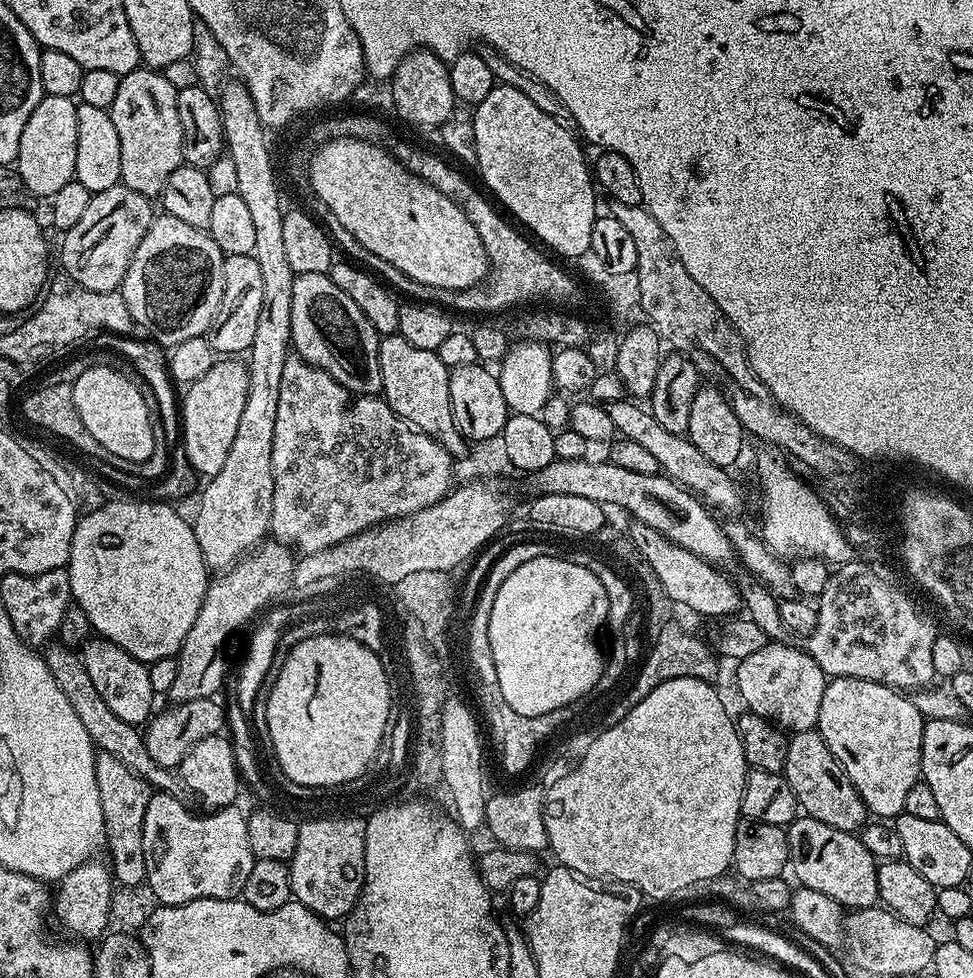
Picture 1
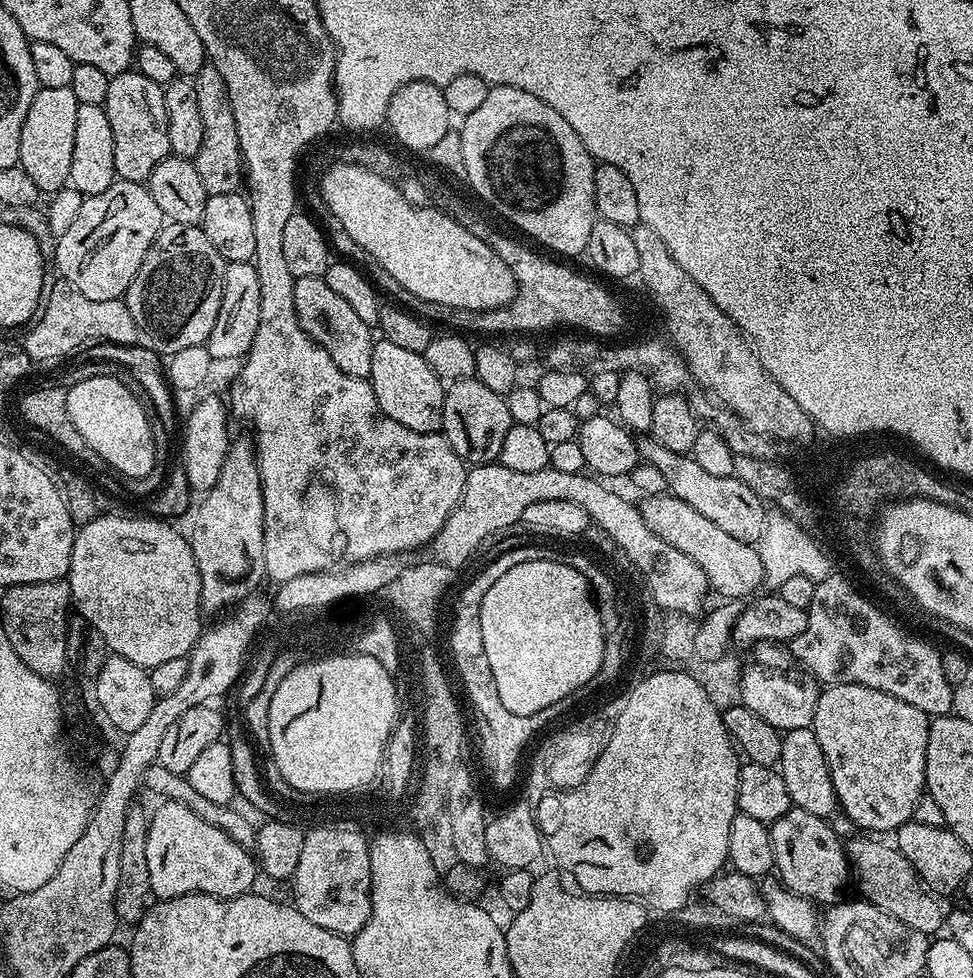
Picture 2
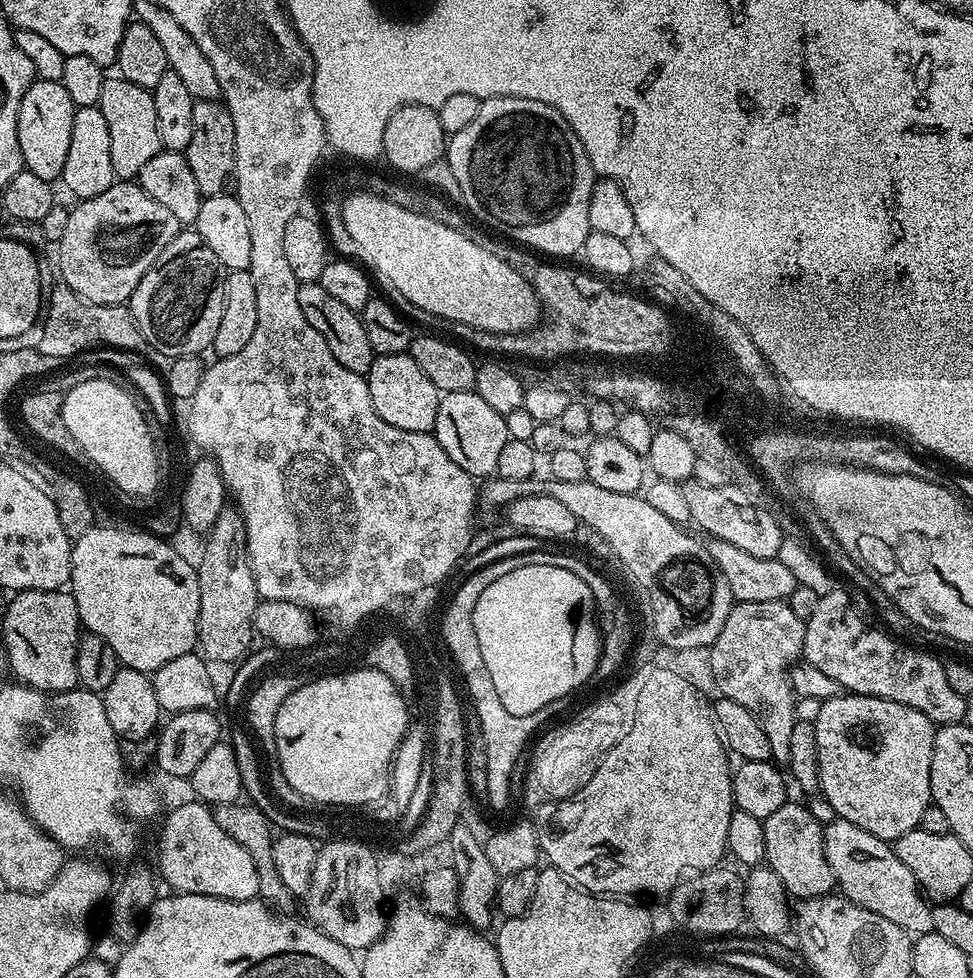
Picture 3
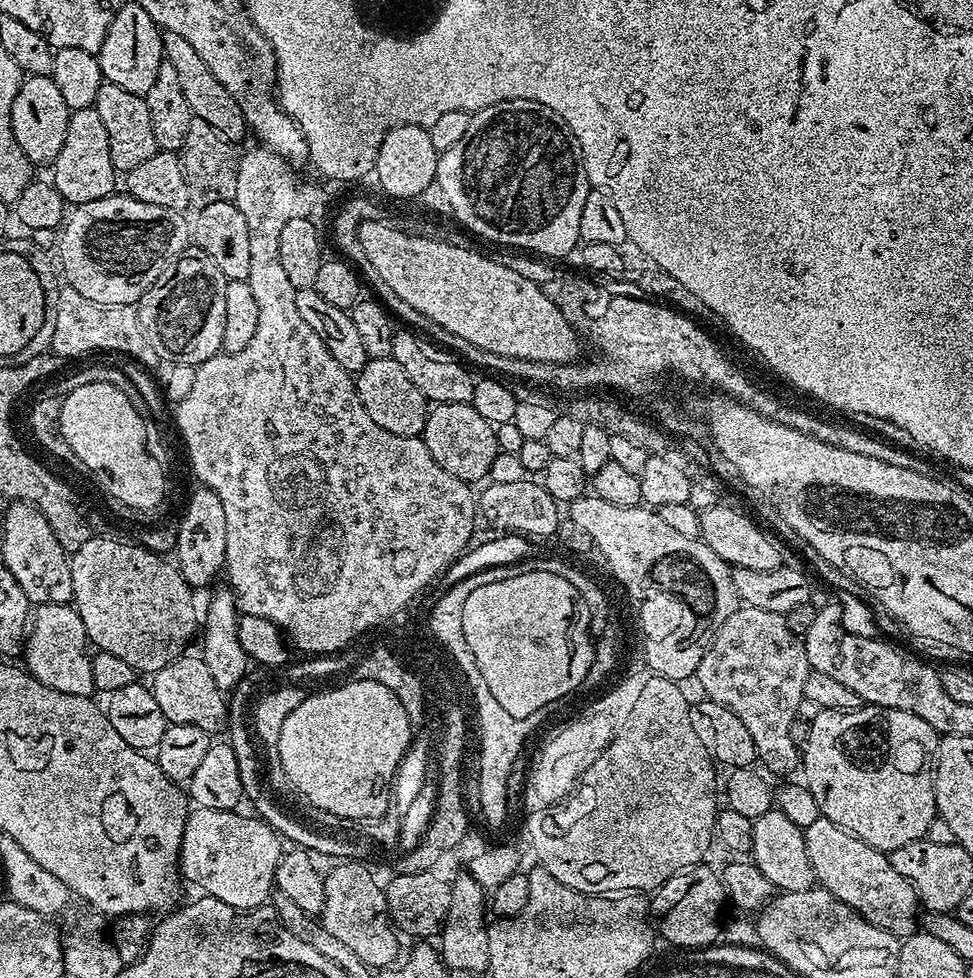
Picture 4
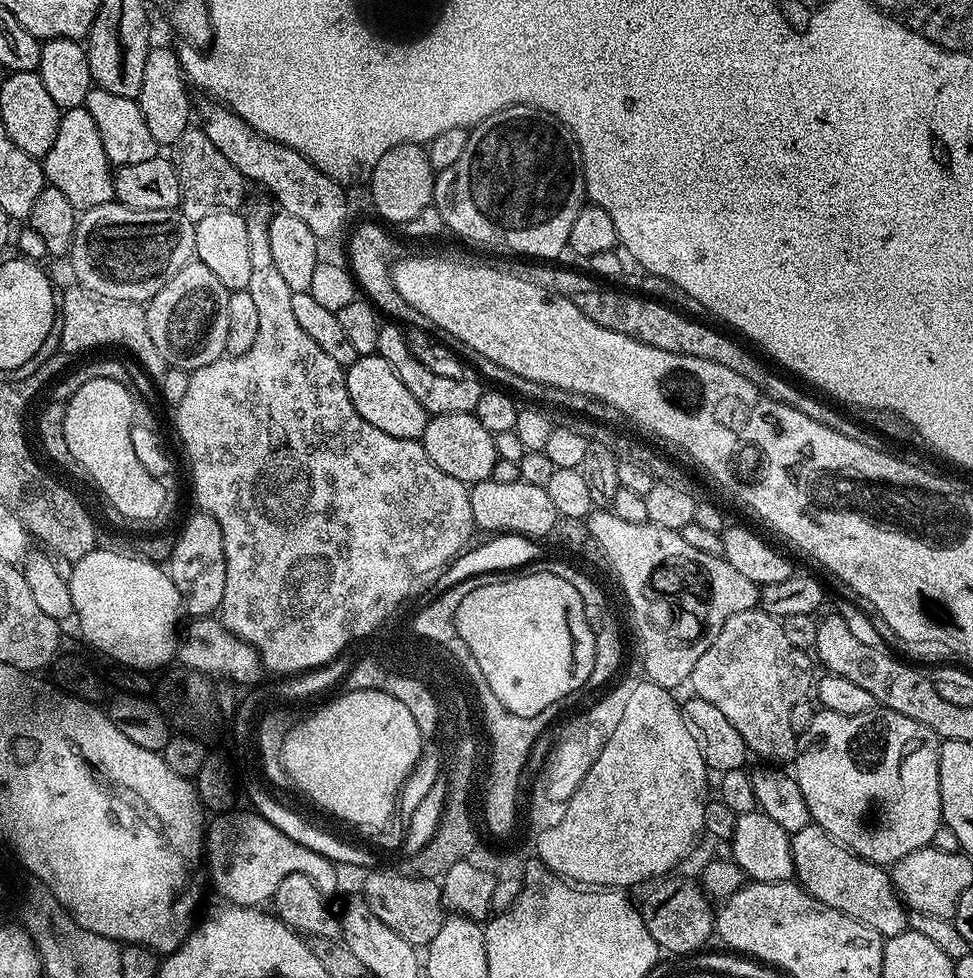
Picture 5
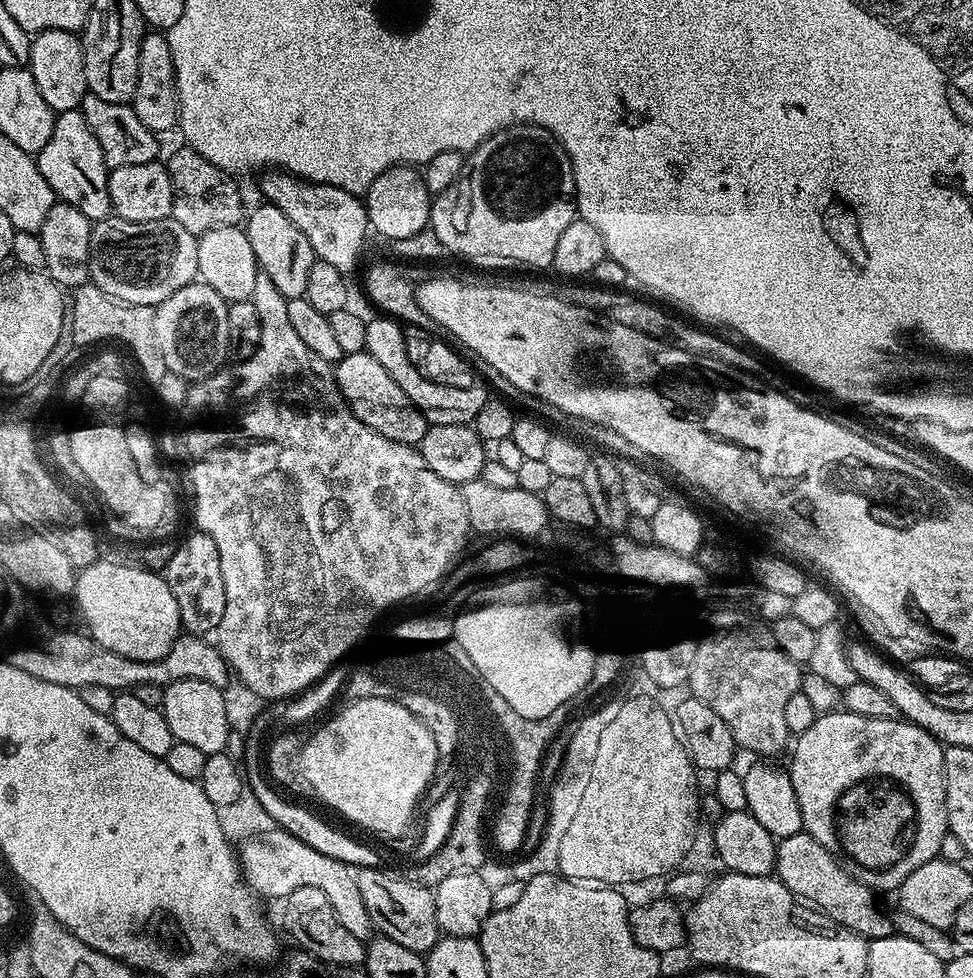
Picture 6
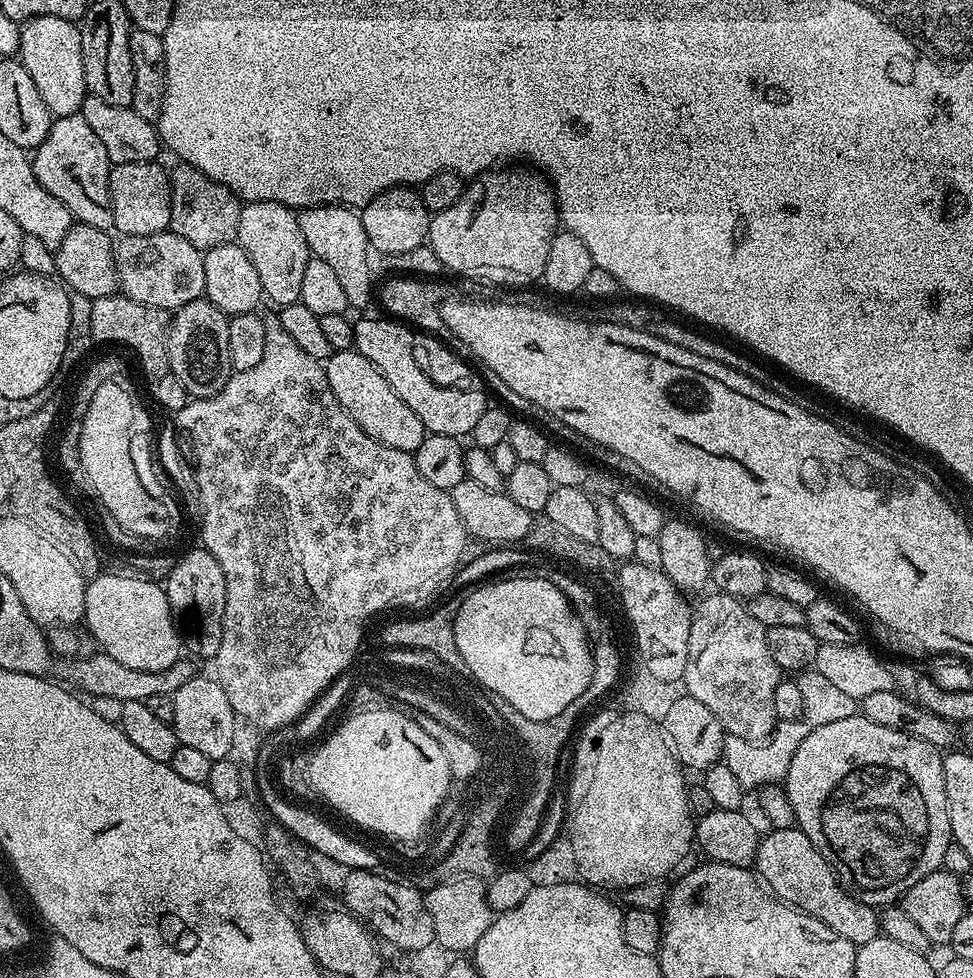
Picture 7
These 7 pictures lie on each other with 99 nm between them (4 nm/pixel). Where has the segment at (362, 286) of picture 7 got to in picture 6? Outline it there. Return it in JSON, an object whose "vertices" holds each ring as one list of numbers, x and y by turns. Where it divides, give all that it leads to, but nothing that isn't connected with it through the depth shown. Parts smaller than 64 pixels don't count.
{"vertices":[[268,170,260,180,260,192,267,203,278,206,302,234,314,250,318,260,330,262,334,270,351,274,360,260,360,251,364,248,364,239,370,236,368,210,365,201,355,192,347,192,338,186,314,184,302,180,283,170]]}

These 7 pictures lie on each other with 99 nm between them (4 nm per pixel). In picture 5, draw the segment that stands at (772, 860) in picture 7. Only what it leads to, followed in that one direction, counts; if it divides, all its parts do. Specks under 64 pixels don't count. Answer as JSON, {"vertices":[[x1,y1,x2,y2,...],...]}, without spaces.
{"vertices":[[809,823,802,830,791,833,791,838,795,879,800,887,806,889,815,900,870,926,877,934,885,938,909,931,909,909,905,908,904,903,900,901,900,895,892,885,891,875,881,865,872,864,869,860,864,860,861,856,851,852,838,843,833,836,826,834,826,830,822,830,822,826,814,823]]}

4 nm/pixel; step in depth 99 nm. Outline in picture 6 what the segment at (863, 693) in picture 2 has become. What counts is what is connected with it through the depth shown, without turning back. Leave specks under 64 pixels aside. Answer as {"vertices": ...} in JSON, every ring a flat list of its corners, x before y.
{"vertices":[[833,710,815,719,797,740,795,737,791,749,792,768,787,769,802,812,803,831,839,858,855,880,877,893,895,893,918,866,939,857,942,838,949,832,944,785,945,745,903,718,866,718,847,710]]}

